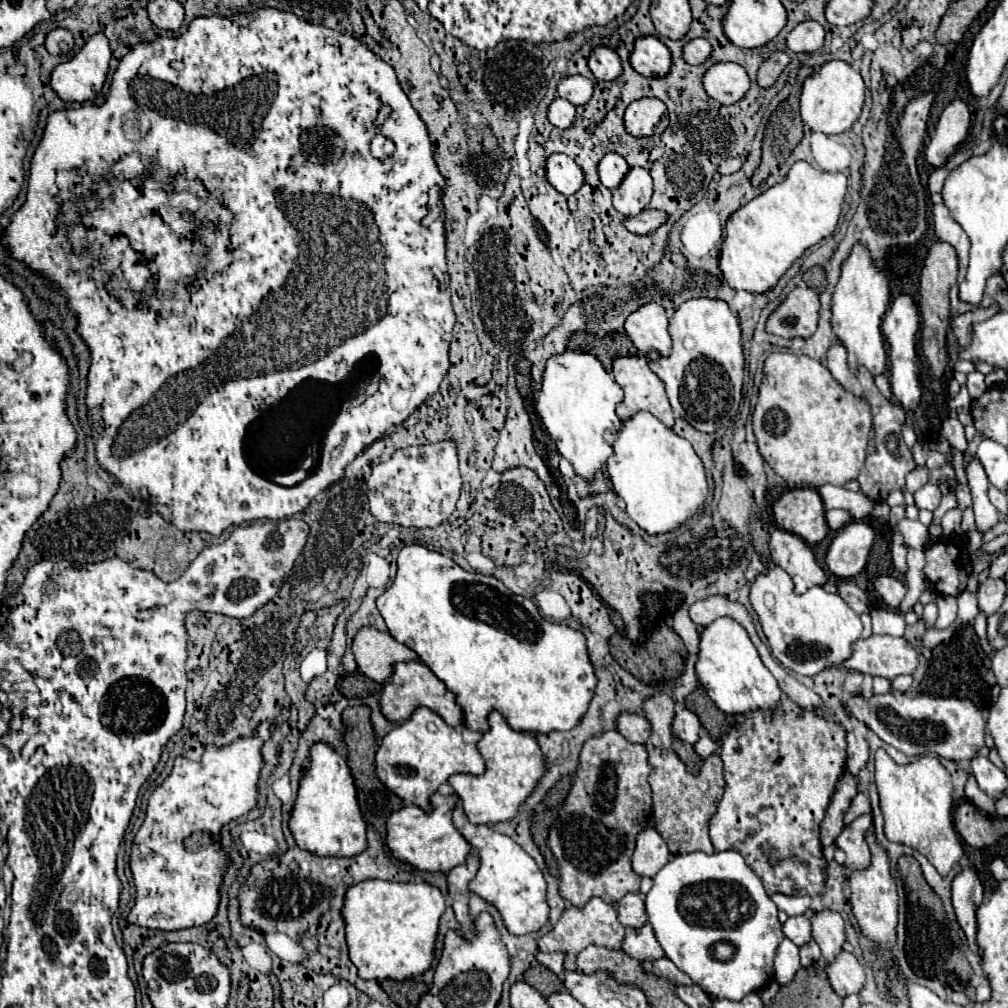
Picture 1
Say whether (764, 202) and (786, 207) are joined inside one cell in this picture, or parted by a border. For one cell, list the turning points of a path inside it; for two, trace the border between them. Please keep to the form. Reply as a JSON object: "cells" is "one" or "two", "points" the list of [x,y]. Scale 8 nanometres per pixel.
{"cells":"one","points":[[776,198]]}

